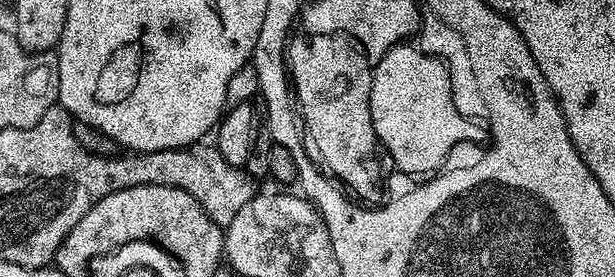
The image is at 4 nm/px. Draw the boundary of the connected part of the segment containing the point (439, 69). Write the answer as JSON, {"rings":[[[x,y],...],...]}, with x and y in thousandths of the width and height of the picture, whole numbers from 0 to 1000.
{"rings":[[[646,152],[624,191],[605,253],[602,310],[602,426],[616,531],[637,574],[637,592],[650,621],[665,621],[676,643],[715,621],[719,585],[732,563],[732,542],[756,502],[772,502],[785,516],[785,444],[753,419],[738,375],[733,325],[733,282],[728,249],[714,213],[696,202],[681,170],[668,173],[663,152]]]}

